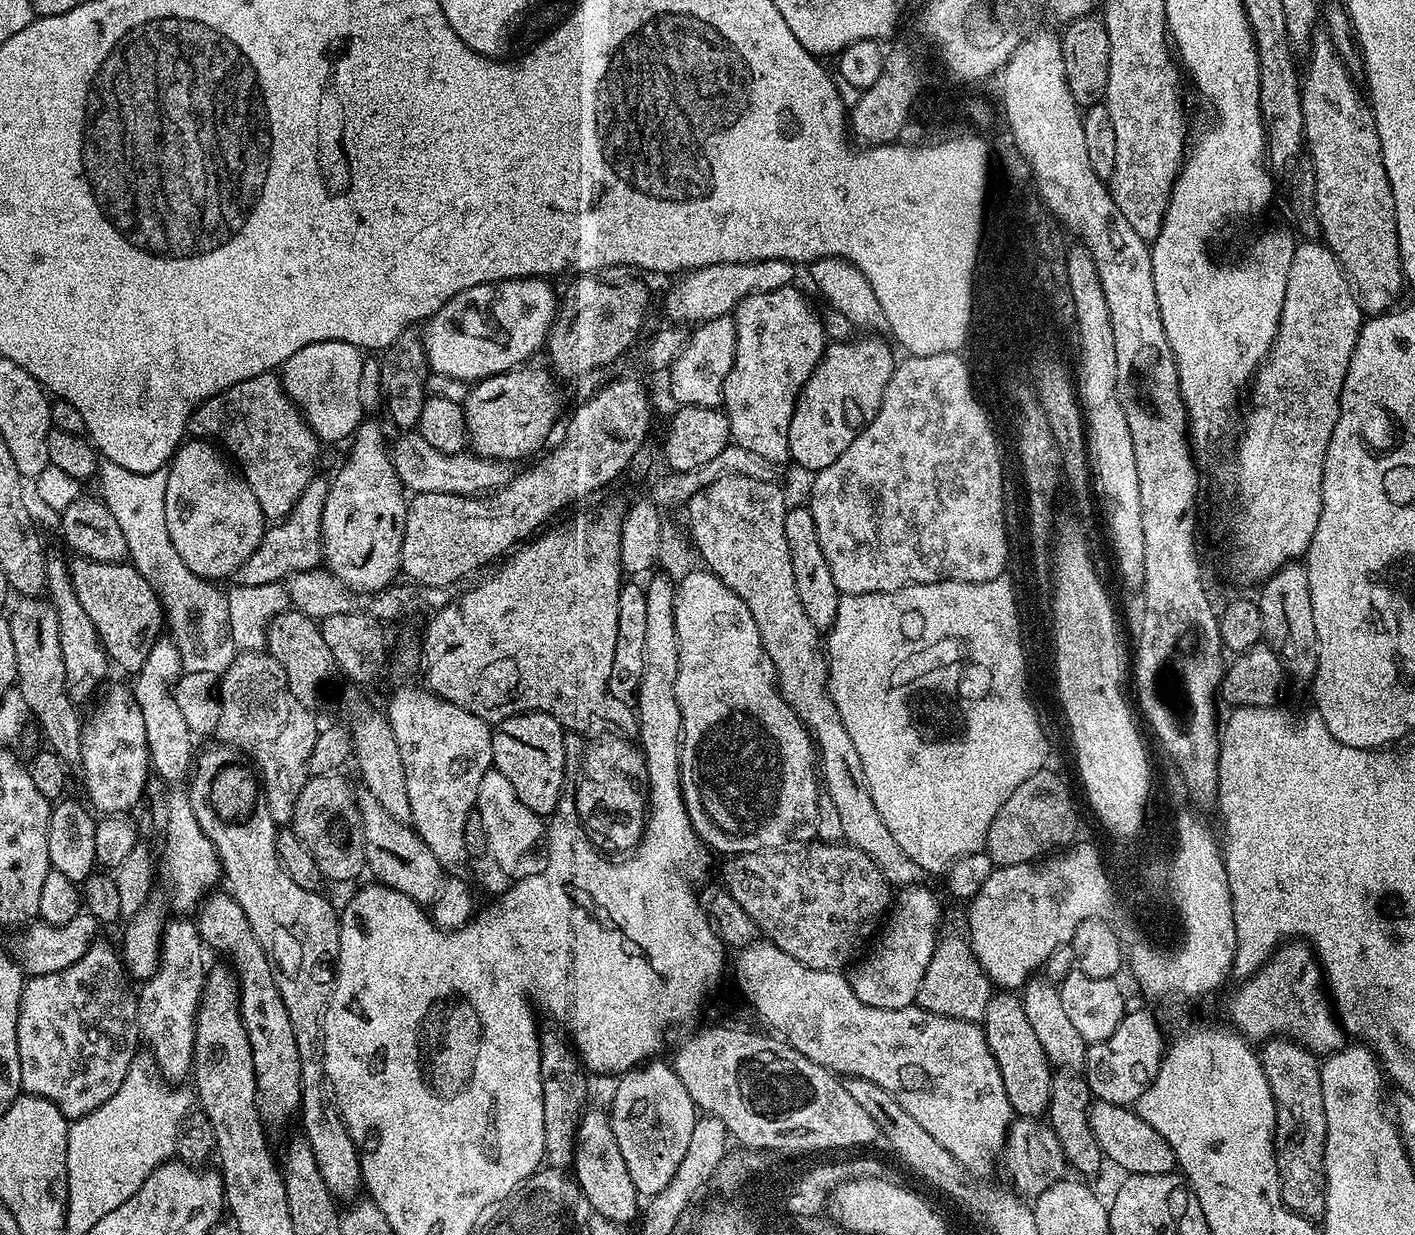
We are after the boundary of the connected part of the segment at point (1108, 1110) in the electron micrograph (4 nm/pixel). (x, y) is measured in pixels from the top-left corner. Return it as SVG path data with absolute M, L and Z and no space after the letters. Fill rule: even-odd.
M1095 1099L1086 1119L1092 1136L1102 1149L1105 1159L1110 1164L1112 1162L1124 1169L1122 1171L1125 1173L1171 1175L1175 1171L1177 1162L1173 1148L1133 1109Z

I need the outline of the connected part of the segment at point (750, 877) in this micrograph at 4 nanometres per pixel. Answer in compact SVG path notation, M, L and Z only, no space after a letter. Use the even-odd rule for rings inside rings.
M812 840L787 849L737 853L725 860L722 866L725 891L757 924L769 943L811 969L839 971L847 967L844 965L855 959L867 945L866 940L877 931L891 905L892 888L888 880L868 855L846 842L828 844Z

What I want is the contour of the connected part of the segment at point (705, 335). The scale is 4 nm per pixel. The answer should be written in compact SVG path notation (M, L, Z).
M731 315L705 320L691 329L684 349L667 369L668 392L680 406L715 408L723 401L726 376L734 366L736 349L736 321Z

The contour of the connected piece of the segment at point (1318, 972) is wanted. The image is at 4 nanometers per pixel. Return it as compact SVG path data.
M1284 942L1277 947L1276 951L1272 953L1271 958L1259 968L1253 976L1249 976L1247 980L1243 981L1239 985L1240 989L1232 996L1232 1001L1228 1004L1228 1016L1231 1027L1235 1031L1239 1032L1241 1036L1247 1038L1252 1042L1263 1042L1271 1040L1273 1038L1284 1038L1296 1041L1303 1048L1308 1049L1309 1052L1315 1054L1317 1057L1323 1058L1325 1056L1331 1056L1333 1052L1340 1051L1341 1048L1345 1047L1346 1044L1346 1033L1334 1011L1333 1005L1330 1003L1329 997L1326 995L1325 989L1322 985L1325 983L1323 971L1320 966L1319 960L1316 958L1316 953L1312 951L1311 947L1304 942Z

